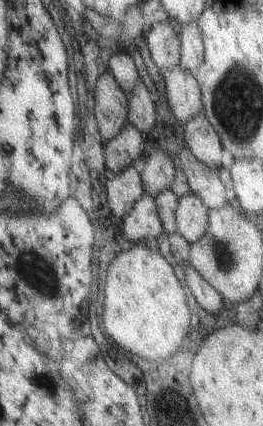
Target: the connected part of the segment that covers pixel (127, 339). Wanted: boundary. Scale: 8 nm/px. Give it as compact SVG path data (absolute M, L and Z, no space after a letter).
M140 242L131 244L128 249L116 253L106 265L106 281L102 287L102 327L122 349L148 361L165 361L188 345L189 309L184 302L182 287L163 256Z

